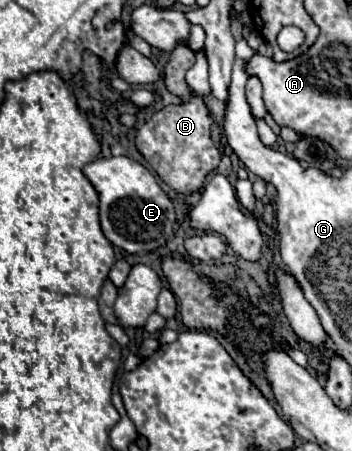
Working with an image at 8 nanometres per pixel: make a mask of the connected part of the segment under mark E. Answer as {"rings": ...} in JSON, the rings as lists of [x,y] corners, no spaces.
{"rings":[[[130,157],[96,159],[84,167],[84,175],[100,195],[100,225],[104,237],[128,251],[154,251],[164,247],[176,225],[176,211],[170,197],[160,189],[154,175]]]}

